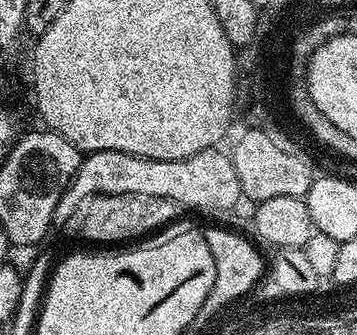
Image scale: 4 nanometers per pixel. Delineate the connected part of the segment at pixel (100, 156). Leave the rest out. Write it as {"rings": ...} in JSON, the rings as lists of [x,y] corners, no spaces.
{"rings":[[[208,148],[181,160],[151,160],[118,150],[89,152],[80,161],[80,169],[56,207],[55,219],[63,222],[82,206],[87,196],[98,194],[154,194],[174,198],[185,209],[201,208],[204,212],[224,212],[242,200],[238,174],[227,151]]]}

